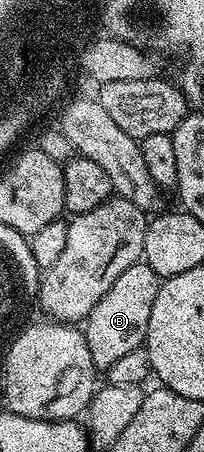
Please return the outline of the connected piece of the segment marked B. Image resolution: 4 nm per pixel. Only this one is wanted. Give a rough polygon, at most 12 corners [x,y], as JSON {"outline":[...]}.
{"outline":[[119,273],[83,321],[94,368],[143,346],[161,276]]}

